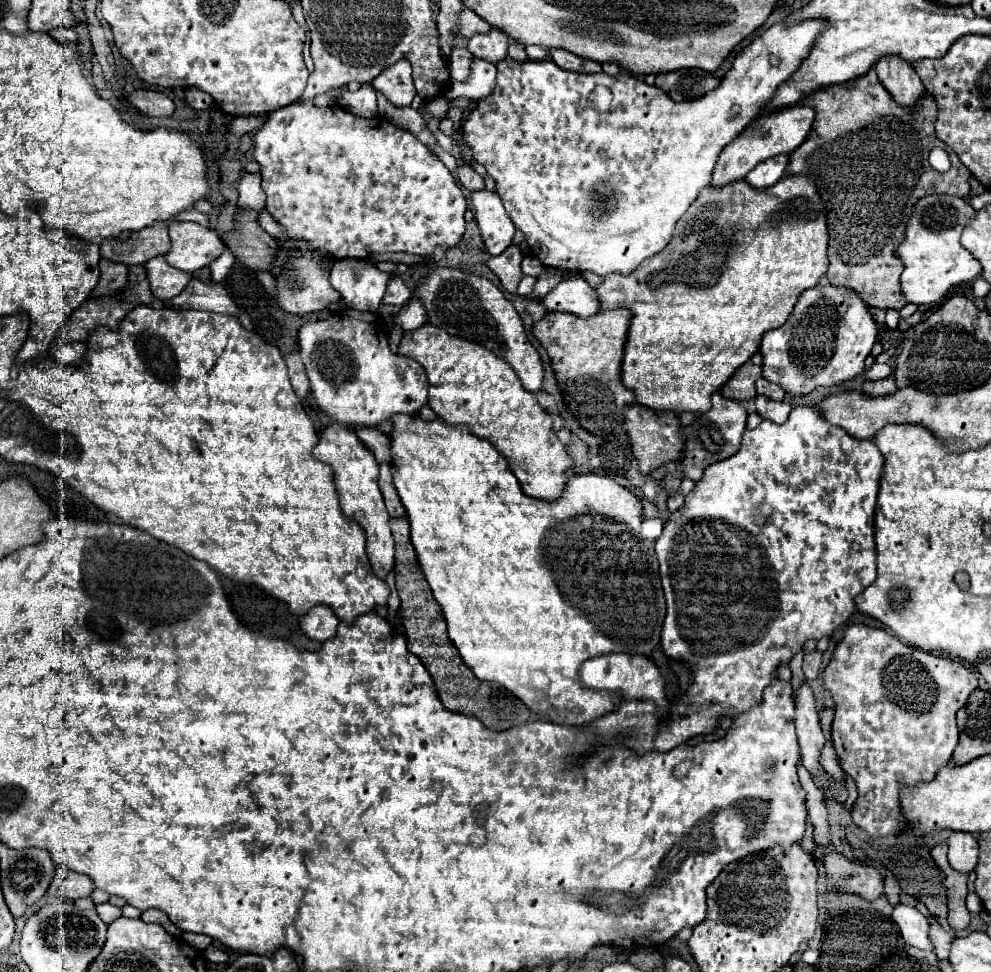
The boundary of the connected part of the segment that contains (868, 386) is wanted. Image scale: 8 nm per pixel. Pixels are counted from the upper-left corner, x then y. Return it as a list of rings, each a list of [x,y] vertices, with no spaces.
[[[892,376],[878,380],[878,382],[864,382],[864,386],[862,386],[862,392],[866,396],[888,396],[888,394],[894,394],[896,390],[898,388],[896,388]]]

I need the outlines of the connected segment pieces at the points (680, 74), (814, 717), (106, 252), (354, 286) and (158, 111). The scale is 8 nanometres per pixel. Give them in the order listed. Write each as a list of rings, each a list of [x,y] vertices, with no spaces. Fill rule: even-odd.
[[[674,70],[656,76],[656,86],[672,100],[692,100],[718,86],[718,78],[704,70]]]
[[[802,682],[800,688],[796,690],[794,704],[796,704],[796,734],[798,734],[798,744],[802,750],[802,764],[810,772],[822,772],[820,750],[826,738],[820,728],[818,710],[816,710],[814,696],[808,682]]]
[[[156,222],[146,230],[108,238],[108,242],[100,244],[100,256],[110,262],[122,262],[126,266],[132,266],[132,264],[146,264],[150,258],[166,254],[168,248],[170,248],[168,226]]]
[[[354,258],[336,260],[330,270],[330,284],[342,294],[346,306],[366,312],[378,310],[392,278],[394,274],[380,272],[366,260]]]
[[[138,88],[132,94],[128,94],[126,100],[136,110],[140,110],[142,114],[148,114],[148,116],[170,116],[174,112],[172,100],[156,90],[140,90]]]

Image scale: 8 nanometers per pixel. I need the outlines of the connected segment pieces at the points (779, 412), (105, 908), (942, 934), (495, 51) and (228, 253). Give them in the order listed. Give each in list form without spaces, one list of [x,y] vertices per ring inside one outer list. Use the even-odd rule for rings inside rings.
[[[756,396],[756,412],[762,418],[768,418],[776,424],[786,422],[790,410],[792,410],[792,406],[788,402],[778,402],[778,400],[772,400],[768,396]]]
[[[98,904],[96,906],[96,912],[98,912],[98,916],[106,922],[106,924],[110,924],[114,918],[118,918],[120,914],[122,914],[122,910],[120,908],[116,908],[116,906],[112,906],[112,904]]]
[[[926,916],[926,918],[930,924],[930,942],[934,946],[934,952],[936,952],[936,956],[942,956],[942,946],[948,946],[950,940],[954,938],[954,934],[948,932],[946,928],[942,928],[938,918],[934,918],[934,916]]]
[[[492,28],[488,34],[476,34],[468,42],[468,50],[476,58],[482,58],[482,60],[498,64],[508,54],[508,36],[502,30]]]
[[[226,246],[224,252],[210,264],[212,280],[214,280],[214,282],[222,282],[224,276],[228,274],[228,270],[232,268],[232,264],[234,264],[234,254],[232,254],[232,250]]]

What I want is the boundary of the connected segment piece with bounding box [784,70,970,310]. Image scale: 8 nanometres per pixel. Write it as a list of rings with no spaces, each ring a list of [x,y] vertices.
[[[870,70],[854,80],[804,94],[798,104],[814,108],[816,118],[806,142],[790,154],[784,174],[810,178],[828,206],[830,264],[826,282],[852,288],[868,306],[900,310],[906,306],[900,286],[904,264],[896,248],[906,238],[914,204],[928,194],[970,198],[970,170],[950,148],[946,148],[952,164],[948,172],[936,172],[928,164],[928,152],[934,146],[942,148],[934,134],[936,100],[926,94],[914,106],[900,106],[882,86],[878,74]]]

